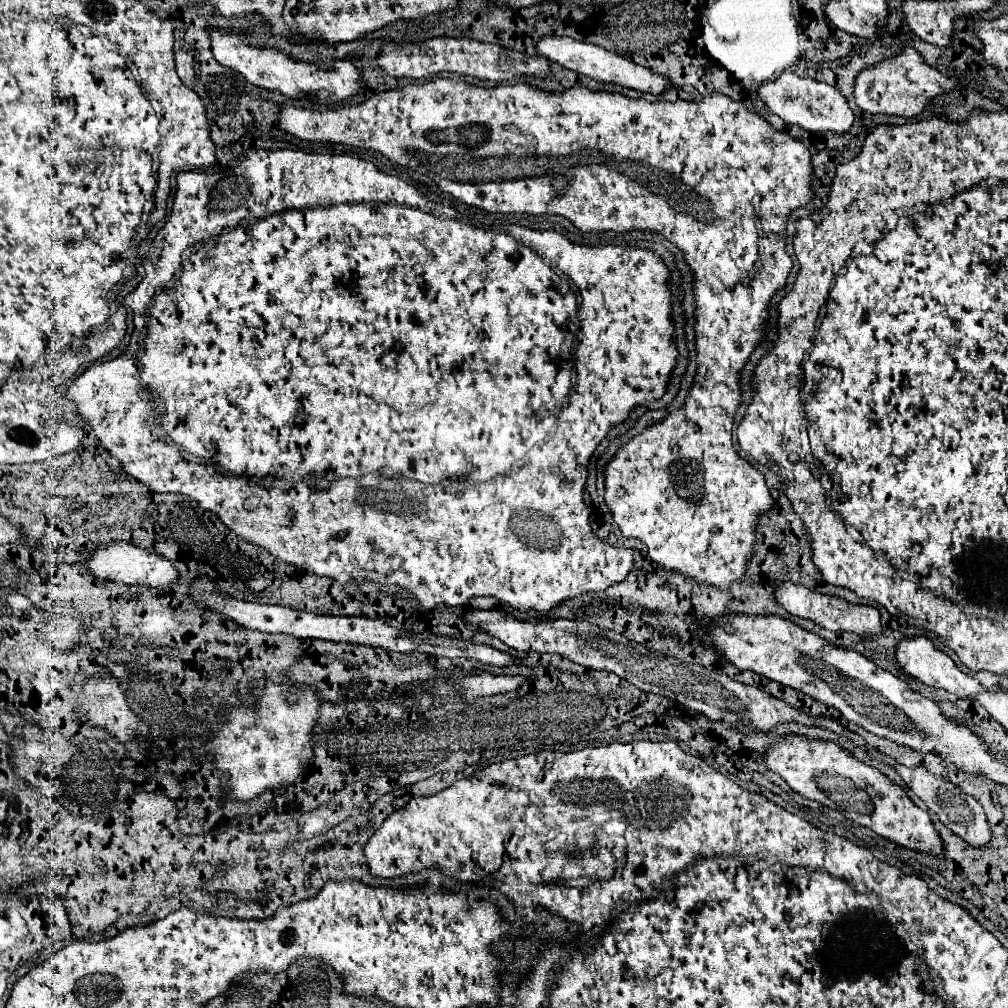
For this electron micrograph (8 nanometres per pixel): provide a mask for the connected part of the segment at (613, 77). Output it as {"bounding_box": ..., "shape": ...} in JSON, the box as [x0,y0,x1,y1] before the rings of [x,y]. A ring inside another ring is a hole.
{"bounding_box":[537,38,673,94],"shape":[[[543,38],[537,44],[537,52],[547,56],[551,62],[557,62],[557,64],[561,64],[569,70],[575,70],[583,76],[589,76],[589,78],[595,78],[595,80],[601,80],[601,82],[613,82],[613,84],[627,86],[627,88],[633,88],[633,90],[639,90],[639,92],[663,94],[665,90],[669,90],[673,86],[669,78],[659,76],[659,74],[655,74],[653,70],[649,70],[645,66],[639,66],[639,64],[627,60],[627,58],[621,58],[621,56],[601,48],[601,46],[577,42],[573,38]]]}

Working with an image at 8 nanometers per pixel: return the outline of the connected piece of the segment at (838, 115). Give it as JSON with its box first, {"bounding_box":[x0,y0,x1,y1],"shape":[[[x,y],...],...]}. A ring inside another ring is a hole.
{"bounding_box":[759,72,853,134],"shape":[[[785,72],[775,82],[763,84],[759,96],[769,106],[769,110],[783,118],[787,124],[797,124],[811,132],[845,134],[853,126],[853,110],[849,108],[847,98],[837,88],[813,78],[799,78],[793,72]]]}

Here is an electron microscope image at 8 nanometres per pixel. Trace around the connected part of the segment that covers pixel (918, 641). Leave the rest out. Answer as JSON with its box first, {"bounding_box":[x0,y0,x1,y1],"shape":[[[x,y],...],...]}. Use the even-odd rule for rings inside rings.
{"bounding_box":[895,638,985,700],"shape":[[[907,638],[907,640],[899,642],[895,656],[897,656],[897,662],[901,664],[901,668],[905,668],[905,672],[909,672],[911,676],[915,676],[917,680],[921,680],[921,682],[927,684],[927,686],[943,688],[943,690],[955,694],[957,698],[971,698],[971,700],[973,700],[975,696],[979,696],[979,694],[985,692],[985,688],[983,688],[975,678],[971,678],[971,676],[967,676],[965,672],[961,672],[961,670],[955,666],[955,662],[953,662],[947,654],[939,652],[939,650],[933,646],[933,642],[927,640],[927,638]]]}

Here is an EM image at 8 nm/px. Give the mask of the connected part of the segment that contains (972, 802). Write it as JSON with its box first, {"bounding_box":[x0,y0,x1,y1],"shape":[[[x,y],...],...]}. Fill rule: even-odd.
{"bounding_box":[869,748,991,848],"shape":[[[871,748],[869,754],[871,754],[871,758],[893,766],[893,768],[901,774],[901,778],[905,780],[905,784],[925,802],[925,806],[929,808],[929,812],[937,814],[939,820],[941,820],[953,834],[957,834],[959,838],[963,838],[967,844],[971,844],[971,846],[975,846],[975,848],[983,848],[983,846],[987,846],[987,844],[991,842],[991,828],[989,828],[987,816],[985,816],[981,804],[979,804],[973,796],[965,794],[965,792],[963,792],[961,788],[957,788],[955,784],[933,776],[933,774],[927,772],[923,766],[913,766],[913,768],[901,766],[901,764],[897,764],[897,762],[893,762],[891,758],[881,756],[881,752],[877,752],[875,748]]]}

